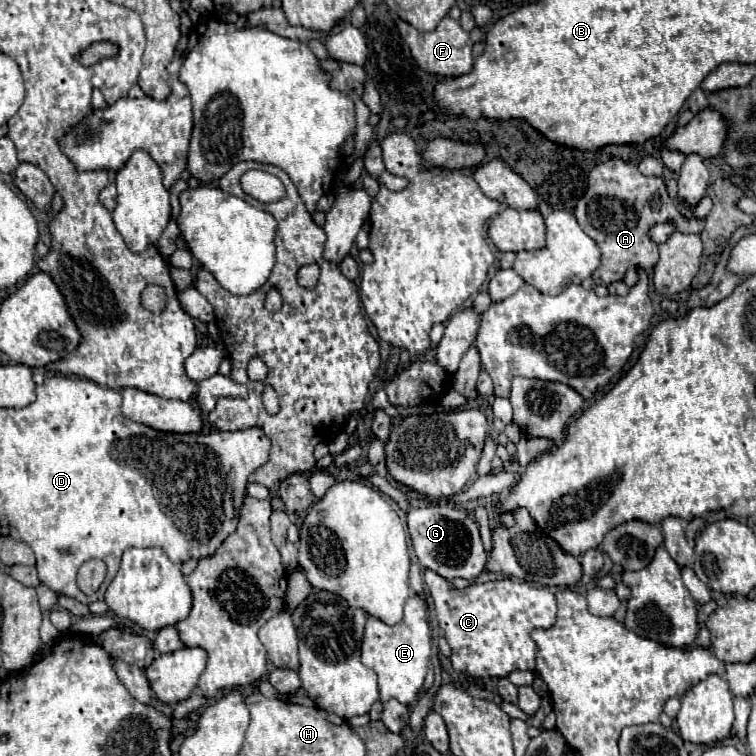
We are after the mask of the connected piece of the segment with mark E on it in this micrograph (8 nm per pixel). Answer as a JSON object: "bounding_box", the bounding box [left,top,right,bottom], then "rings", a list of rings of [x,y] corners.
{"bounding_box":[361,595,431,705],"rings":[[[411,595],[407,599],[405,617],[397,625],[389,627],[375,617],[367,619],[361,645],[361,663],[377,673],[381,703],[387,703],[389,699],[397,699],[403,705],[415,703],[425,681],[429,657],[431,657],[431,631],[427,621],[427,603],[419,595]]]}

